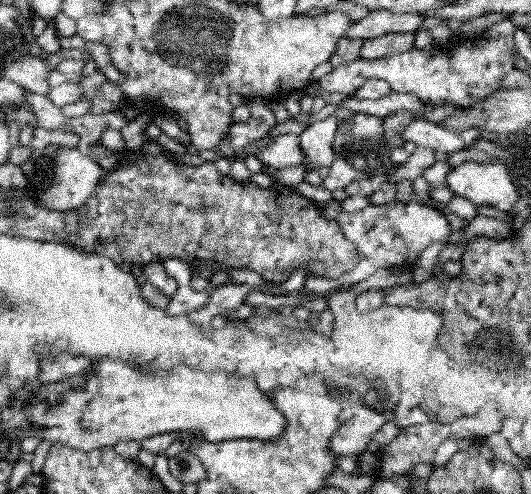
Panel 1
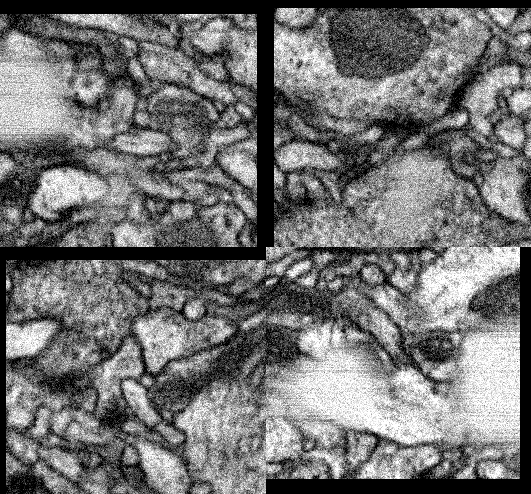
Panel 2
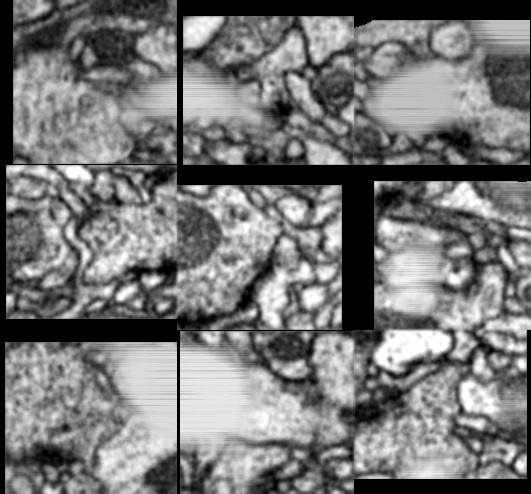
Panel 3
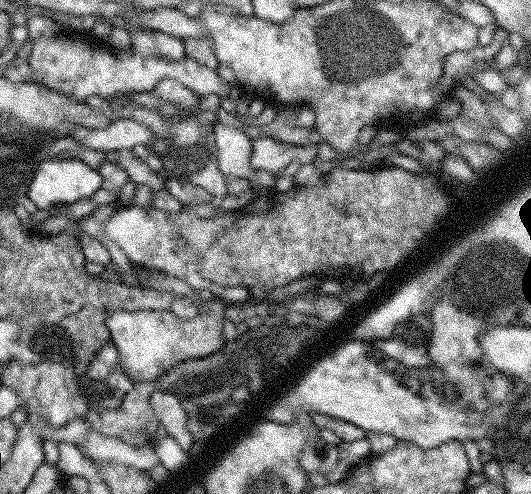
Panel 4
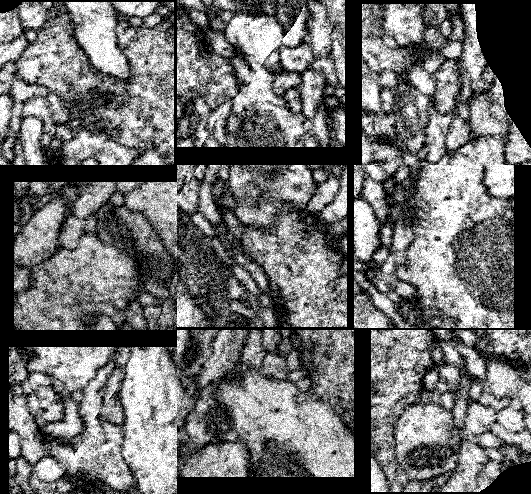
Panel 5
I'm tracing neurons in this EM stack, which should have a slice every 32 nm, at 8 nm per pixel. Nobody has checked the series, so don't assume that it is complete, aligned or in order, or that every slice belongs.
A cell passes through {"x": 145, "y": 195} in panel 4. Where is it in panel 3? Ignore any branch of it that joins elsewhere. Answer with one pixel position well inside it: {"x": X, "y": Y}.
{"x": 479, "y": 368}

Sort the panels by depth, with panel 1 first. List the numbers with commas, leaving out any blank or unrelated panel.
1, 4, 5, 2, 3

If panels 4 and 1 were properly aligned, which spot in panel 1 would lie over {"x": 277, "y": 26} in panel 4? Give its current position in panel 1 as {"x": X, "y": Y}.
{"x": 271, "y": 24}

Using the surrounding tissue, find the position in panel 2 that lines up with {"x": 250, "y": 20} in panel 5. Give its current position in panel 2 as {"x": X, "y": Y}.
{"x": 40, "y": 192}

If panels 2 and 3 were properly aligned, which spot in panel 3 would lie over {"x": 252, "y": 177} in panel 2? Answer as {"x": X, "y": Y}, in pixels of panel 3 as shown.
{"x": 77, "y": 170}

